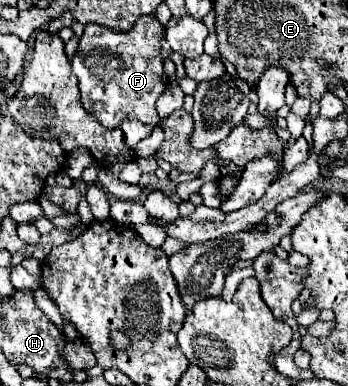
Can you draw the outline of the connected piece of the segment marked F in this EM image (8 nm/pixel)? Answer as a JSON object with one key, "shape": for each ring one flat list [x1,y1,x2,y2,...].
{"shape":[[140,16,134,28,126,34,112,32,98,24,84,26,84,34,72,58,72,72,80,80,82,106,104,128,118,128,126,118,140,120,148,126,156,126,160,122,156,100,168,88,164,60,160,54,160,42,166,36,164,32,166,28,162,22,152,16]]}

